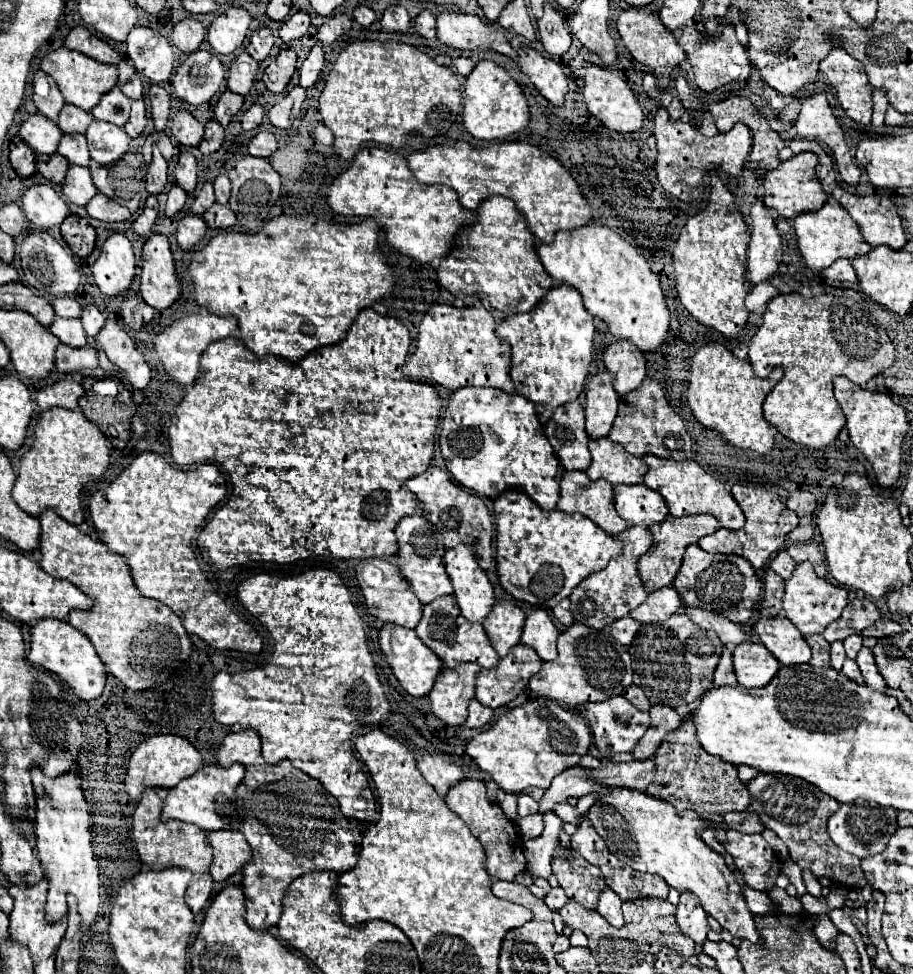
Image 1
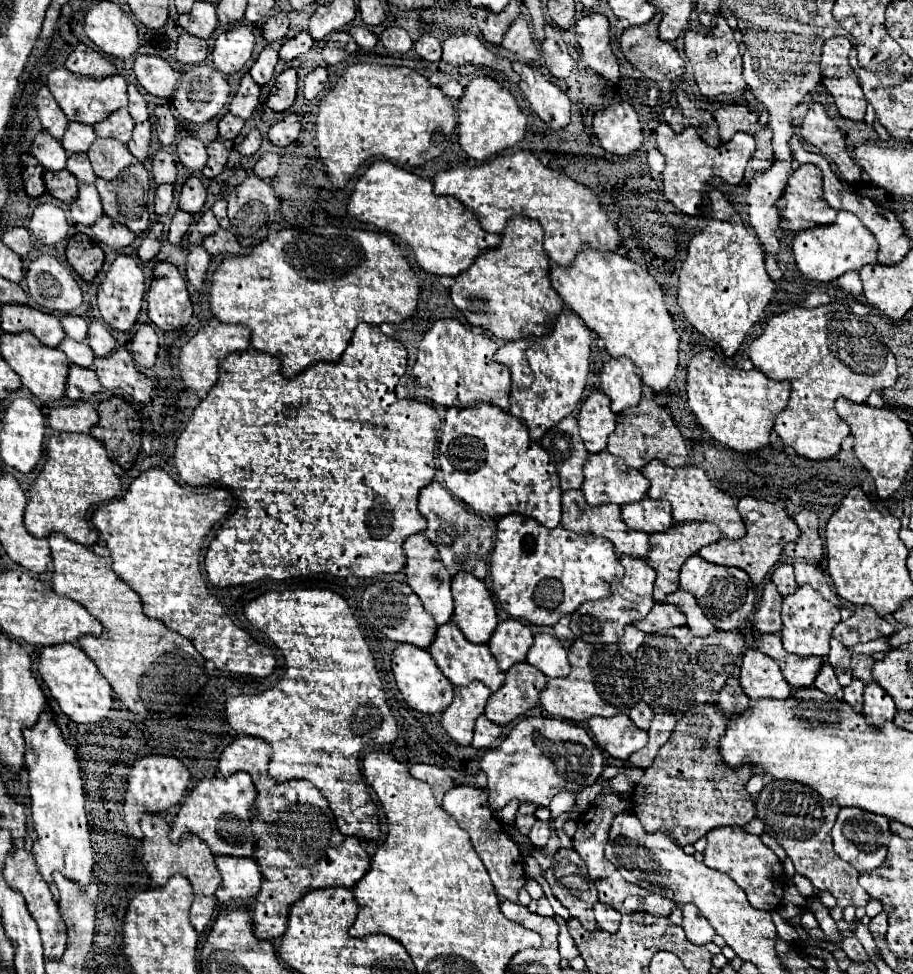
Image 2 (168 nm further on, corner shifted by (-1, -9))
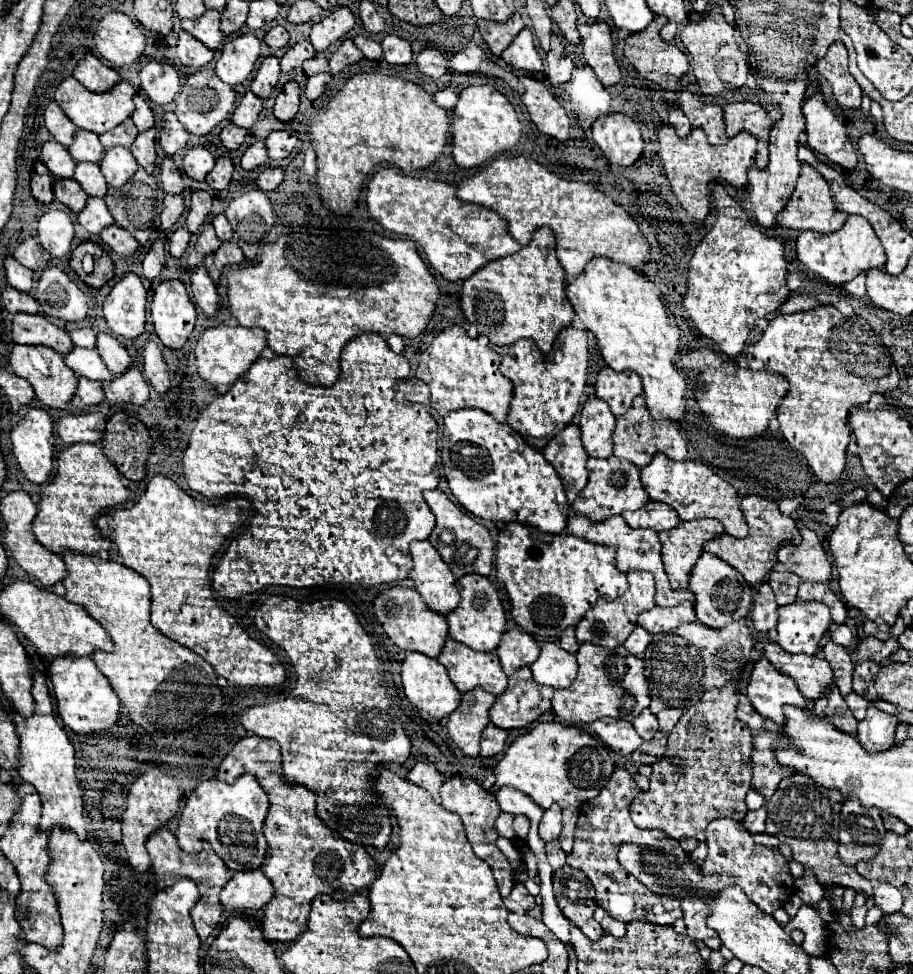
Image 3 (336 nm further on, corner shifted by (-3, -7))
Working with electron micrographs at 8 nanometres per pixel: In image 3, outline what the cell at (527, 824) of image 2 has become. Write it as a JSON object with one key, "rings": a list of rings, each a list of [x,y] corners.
{"rings":[[[515,815],[513,819],[513,829],[517,831],[519,839],[527,839],[527,833],[529,833],[529,819],[525,815]]]}

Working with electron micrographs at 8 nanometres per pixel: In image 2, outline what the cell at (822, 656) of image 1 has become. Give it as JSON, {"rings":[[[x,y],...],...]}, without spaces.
{"rings":[[[825,661],[825,663],[821,665],[821,669],[819,669],[817,679],[815,679],[813,685],[815,685],[817,689],[821,689],[823,693],[841,699],[841,685],[839,685],[839,681],[837,681],[837,677],[835,677],[833,667],[831,667],[829,661]]]}

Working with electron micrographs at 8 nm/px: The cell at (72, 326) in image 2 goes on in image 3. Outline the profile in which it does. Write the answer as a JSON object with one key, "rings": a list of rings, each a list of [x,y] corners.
{"rings":[[[81,327],[81,329],[71,331],[71,339],[77,347],[85,347],[85,349],[93,349],[97,343],[97,335],[89,327]]]}

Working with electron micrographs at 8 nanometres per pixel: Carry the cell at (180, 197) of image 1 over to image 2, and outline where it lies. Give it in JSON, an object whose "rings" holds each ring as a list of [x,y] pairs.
{"rings":[[[177,209],[177,213],[171,219],[171,227],[169,227],[169,241],[179,243],[183,239],[183,235],[189,231],[191,223],[193,223],[193,215],[183,213],[181,209]]]}

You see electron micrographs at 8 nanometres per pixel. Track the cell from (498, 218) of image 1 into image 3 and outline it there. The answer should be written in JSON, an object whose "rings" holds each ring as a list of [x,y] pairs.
{"rings":[[[541,227],[535,231],[533,241],[517,255],[487,263],[463,283],[461,307],[479,335],[485,335],[495,345],[513,345],[519,339],[531,339],[541,351],[551,351],[559,331],[569,327],[575,315],[565,295],[567,275],[557,259],[555,243],[553,231]]]}

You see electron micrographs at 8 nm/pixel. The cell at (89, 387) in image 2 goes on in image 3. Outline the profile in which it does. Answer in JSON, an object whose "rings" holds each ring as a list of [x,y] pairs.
{"rings":[[[79,377],[79,387],[77,387],[77,393],[75,393],[73,401],[71,401],[73,407],[83,409],[83,407],[99,405],[103,399],[105,399],[105,395],[103,395],[101,383],[85,379],[85,377]]]}

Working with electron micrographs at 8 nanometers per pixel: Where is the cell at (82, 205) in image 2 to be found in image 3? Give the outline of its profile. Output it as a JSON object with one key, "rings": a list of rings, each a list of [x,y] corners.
{"rings":[[[89,197],[87,207],[79,213],[79,223],[93,235],[99,235],[101,229],[113,225],[113,217],[105,207],[105,201],[99,197]]]}

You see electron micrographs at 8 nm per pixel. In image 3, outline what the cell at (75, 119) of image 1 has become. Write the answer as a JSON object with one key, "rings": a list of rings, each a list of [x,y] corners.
{"rings":[[[77,131],[75,133],[75,141],[69,147],[69,153],[71,153],[75,163],[81,163],[81,161],[101,163],[105,147],[101,147],[99,137],[95,133],[91,133],[91,131]]]}

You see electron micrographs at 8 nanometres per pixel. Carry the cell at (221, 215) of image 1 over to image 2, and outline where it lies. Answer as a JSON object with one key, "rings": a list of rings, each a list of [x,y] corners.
{"rings":[[[219,229],[211,237],[205,237],[203,239],[203,247],[211,255],[219,255],[219,253],[239,253],[241,251],[241,245],[239,245],[237,237],[229,229]]]}

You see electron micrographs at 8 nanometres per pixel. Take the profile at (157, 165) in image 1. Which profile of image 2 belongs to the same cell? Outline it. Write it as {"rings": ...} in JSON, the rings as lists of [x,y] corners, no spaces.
{"rings":[[[159,185],[155,191],[155,213],[165,215],[173,203],[173,185]]]}

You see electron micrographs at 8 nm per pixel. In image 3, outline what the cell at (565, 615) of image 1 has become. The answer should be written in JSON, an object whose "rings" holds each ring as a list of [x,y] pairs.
{"rings":[[[567,627],[567,629],[563,631],[559,645],[561,645],[567,653],[575,653],[575,651],[579,649],[579,643],[577,643],[577,639],[575,639],[575,627]]]}

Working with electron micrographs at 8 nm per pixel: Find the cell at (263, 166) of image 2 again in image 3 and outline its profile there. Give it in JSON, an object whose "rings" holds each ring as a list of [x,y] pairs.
{"rings":[[[275,167],[275,169],[263,169],[261,173],[259,173],[259,179],[257,179],[257,187],[261,189],[261,191],[275,191],[279,185],[281,185],[281,181],[283,181],[283,169],[279,169],[279,167]]]}

